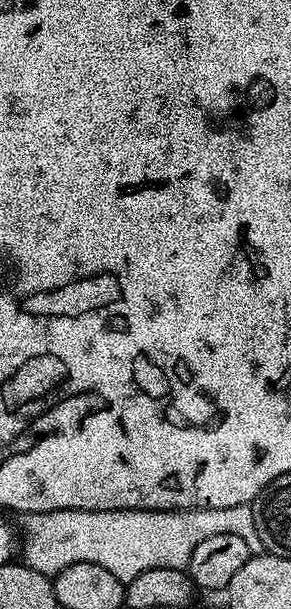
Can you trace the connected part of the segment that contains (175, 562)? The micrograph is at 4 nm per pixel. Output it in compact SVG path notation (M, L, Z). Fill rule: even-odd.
M246 503L226 509L193 507L190 511L34 511L27 519L28 536L22 539L22 562L49 577L70 569L70 565L97 563L127 585L148 568L185 568L190 557L194 557L194 549L206 537L222 533L242 537L249 552L254 553L254 513Z

